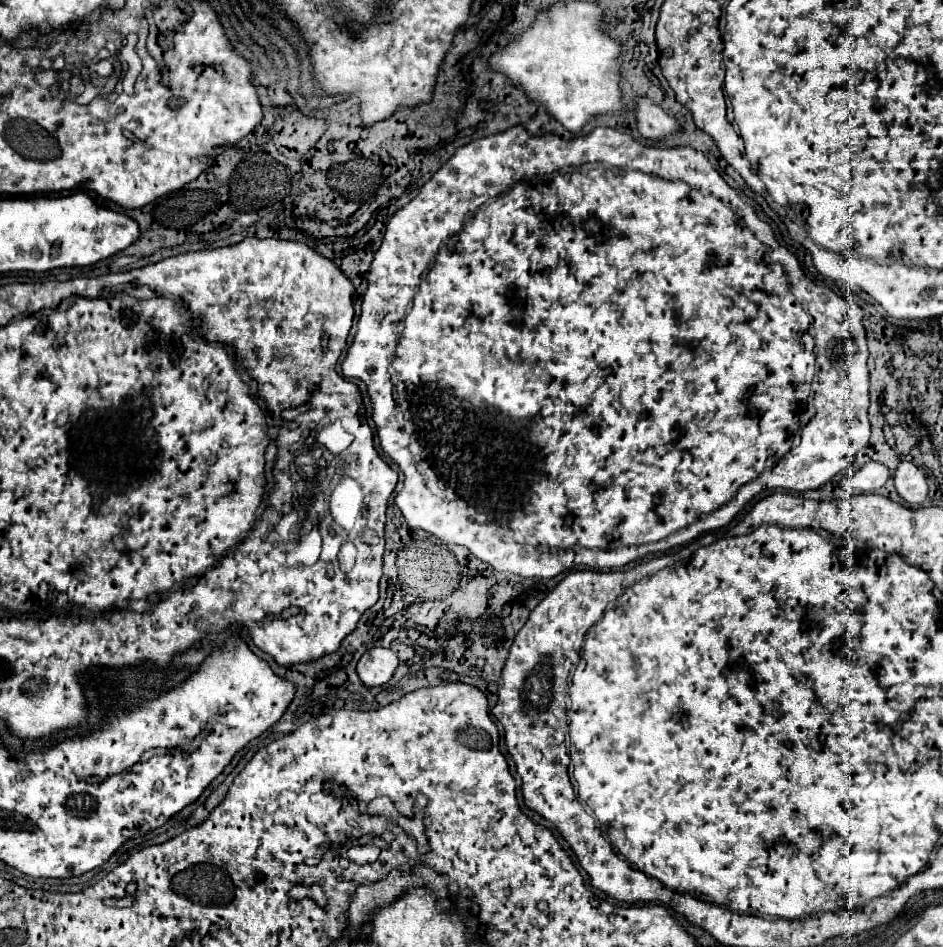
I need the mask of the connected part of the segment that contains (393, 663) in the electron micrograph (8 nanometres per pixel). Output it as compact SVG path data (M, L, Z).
M372 648L358 662L360 682L368 688L386 684L398 666L398 656L388 648Z

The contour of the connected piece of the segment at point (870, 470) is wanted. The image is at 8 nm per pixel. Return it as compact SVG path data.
M868 462L860 470L854 470L842 480L842 488L848 494L868 494L888 480L888 468L878 462Z

